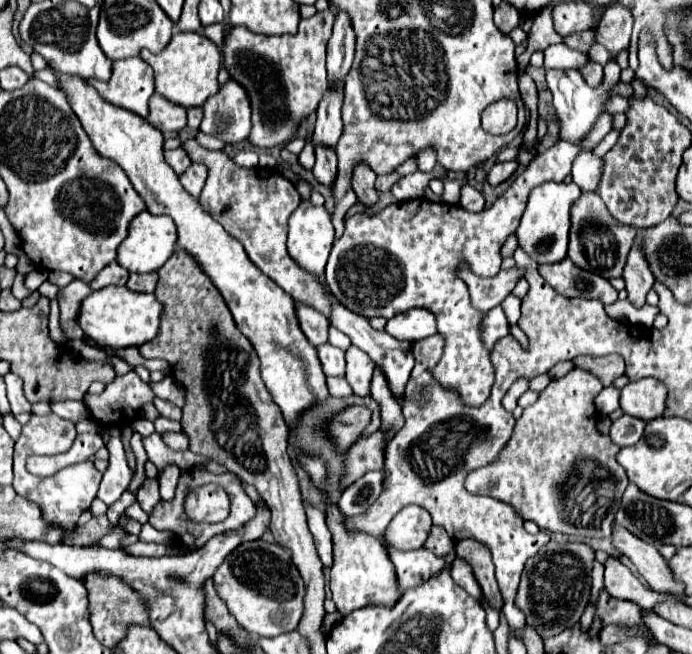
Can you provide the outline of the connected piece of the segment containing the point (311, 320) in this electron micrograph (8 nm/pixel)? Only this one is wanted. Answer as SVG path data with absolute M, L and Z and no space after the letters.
M295 304L295 306L297 306L297 318L299 318L299 324L301 324L301 330L307 336L307 340L313 346L325 344L327 338L329 338L327 318L321 312L317 312L315 308L309 308L305 304Z

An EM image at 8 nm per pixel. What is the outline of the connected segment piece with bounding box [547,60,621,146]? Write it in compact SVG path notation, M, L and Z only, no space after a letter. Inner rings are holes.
M611 60L603 70L601 86L589 88L578 70L547 70L547 84L549 84L549 90L553 92L553 104L561 120L561 132L559 132L561 140L573 142L575 146L579 146L585 140L585 136L593 130L599 116L605 112L605 104L615 94L615 88L619 84L619 74L621 74L619 64Z

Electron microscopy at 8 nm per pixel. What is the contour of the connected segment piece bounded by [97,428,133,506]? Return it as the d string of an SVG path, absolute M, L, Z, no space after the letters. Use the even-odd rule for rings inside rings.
M107 428L107 432L109 432L107 448L109 448L111 458L109 458L109 468L103 474L97 498L103 500L109 506L109 504L113 504L121 498L123 490L129 486L129 482L133 478L133 470L127 466L125 450L123 450L123 444L121 444L121 438L119 438L119 430Z

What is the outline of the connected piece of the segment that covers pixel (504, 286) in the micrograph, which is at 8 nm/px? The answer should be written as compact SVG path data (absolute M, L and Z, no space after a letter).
M459 266L457 274L459 274L459 278L463 278L463 282L467 282L473 306L477 310L489 312L491 308L499 306L511 294L517 280L525 276L525 270L515 266L509 270L501 270L493 278L481 278L477 274L471 274L471 270L467 270L467 266Z

